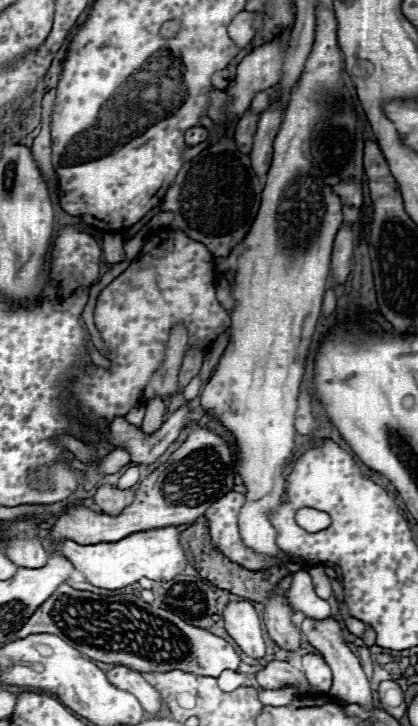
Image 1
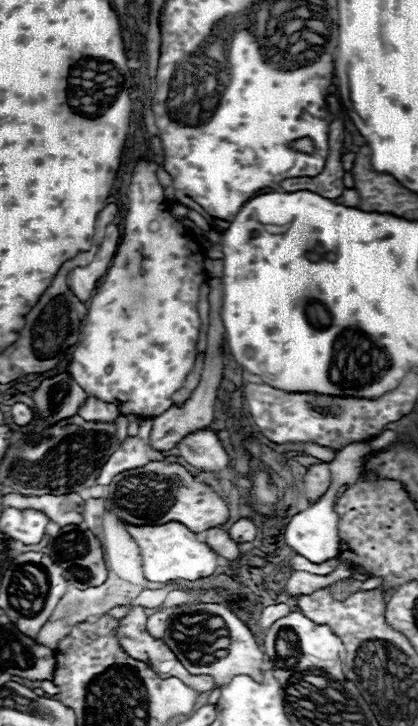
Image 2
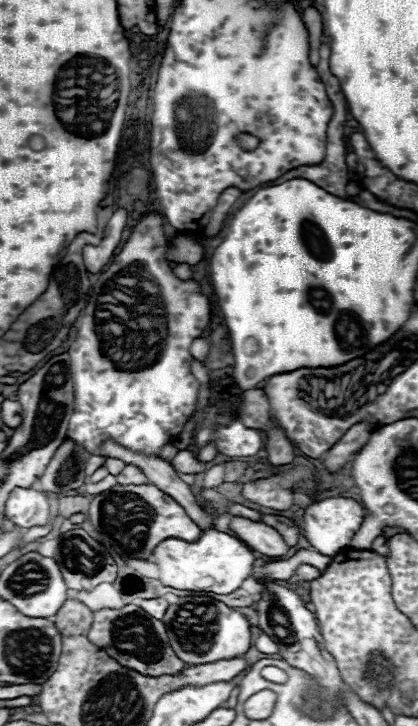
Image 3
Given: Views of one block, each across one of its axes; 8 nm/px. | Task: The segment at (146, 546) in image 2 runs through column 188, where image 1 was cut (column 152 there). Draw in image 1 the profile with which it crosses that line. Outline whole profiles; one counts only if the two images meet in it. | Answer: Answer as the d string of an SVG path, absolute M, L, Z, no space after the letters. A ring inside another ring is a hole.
M168 526L164 530L146 530L130 534L118 542L100 542L100 544L76 544L72 540L60 542L60 552L66 556L76 570L80 570L88 582L96 588L120 590L126 588L140 578L150 578L156 582L172 580L178 570L186 564L186 554L178 542L180 528Z

